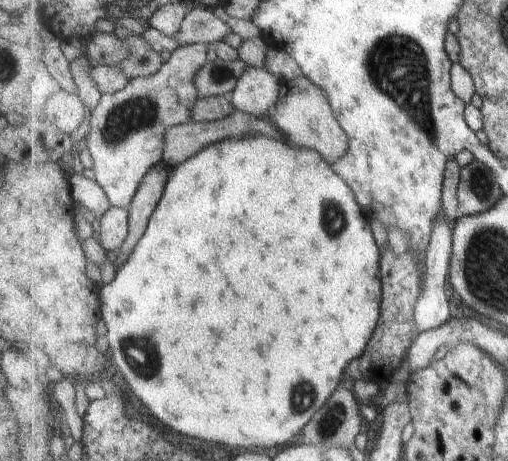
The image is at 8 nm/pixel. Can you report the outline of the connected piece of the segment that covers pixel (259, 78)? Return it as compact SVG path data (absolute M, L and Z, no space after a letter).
M248 66L231 94L231 102L240 111L266 119L281 96L280 81L266 67Z

